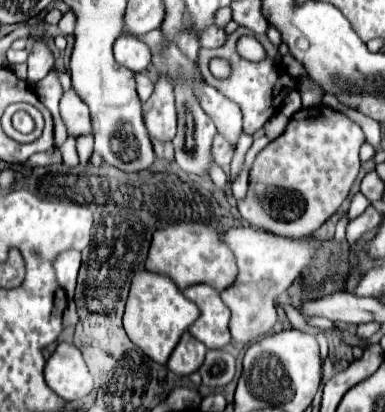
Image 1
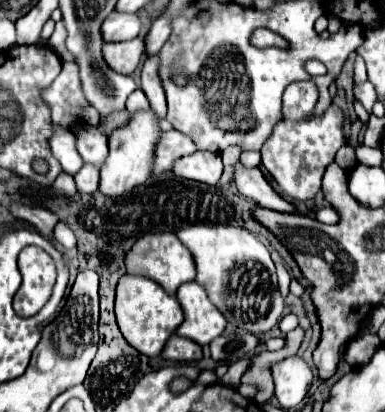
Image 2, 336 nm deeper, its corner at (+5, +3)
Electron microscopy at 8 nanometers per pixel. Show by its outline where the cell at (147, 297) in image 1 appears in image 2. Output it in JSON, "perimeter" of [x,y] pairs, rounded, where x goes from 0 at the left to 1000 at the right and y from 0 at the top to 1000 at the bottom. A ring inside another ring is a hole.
{"perimeter":[[[314,670],[299,714],[299,767],[319,820],[366,859],[413,864],[439,816],[475,782],[475,752],[455,718],[439,718],[408,684],[371,670]]]}

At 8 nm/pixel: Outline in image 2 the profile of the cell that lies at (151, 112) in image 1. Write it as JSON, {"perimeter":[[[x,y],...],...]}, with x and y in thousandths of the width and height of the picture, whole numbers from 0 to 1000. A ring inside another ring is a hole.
{"perimeter":[[[356,272],[340,282],[335,301],[299,316],[283,330],[283,379],[273,403],[262,408],[262,471],[283,481],[309,481],[325,466],[340,466],[345,456],[366,451],[392,427],[397,403],[397,364],[413,345],[413,306],[408,282],[397,272]]]}

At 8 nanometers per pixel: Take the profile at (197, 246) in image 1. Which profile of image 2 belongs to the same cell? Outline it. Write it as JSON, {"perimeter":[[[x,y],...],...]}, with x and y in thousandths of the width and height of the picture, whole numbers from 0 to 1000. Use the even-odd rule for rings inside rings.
{"perimeter":[[[444,563],[377,568],[325,617],[325,655],[330,655],[330,665],[382,670],[382,675],[403,680],[413,694],[423,694],[423,704],[434,714],[449,718],[470,689],[496,684],[506,675],[506,631],[455,568],[444,568]]]}

